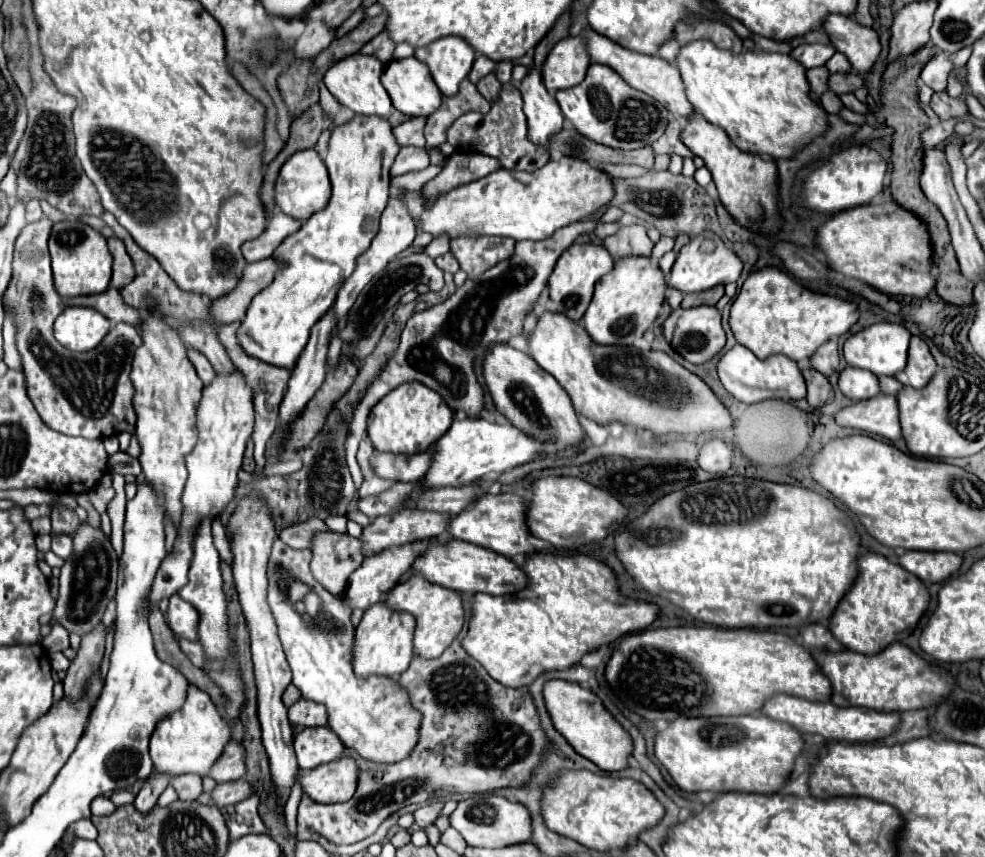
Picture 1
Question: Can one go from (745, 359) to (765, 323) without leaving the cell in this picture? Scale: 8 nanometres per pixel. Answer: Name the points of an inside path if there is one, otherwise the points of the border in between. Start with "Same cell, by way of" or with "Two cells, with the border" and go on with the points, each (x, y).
Two cells, with the border (738, 343), (751, 350), (761, 360), (765, 360), (769, 356), (782, 354), (784, 357), (790, 358), (800, 365)

